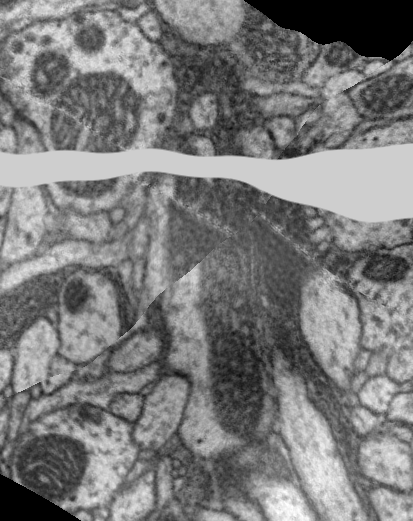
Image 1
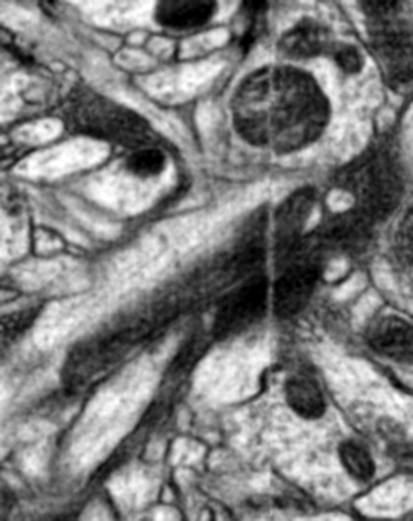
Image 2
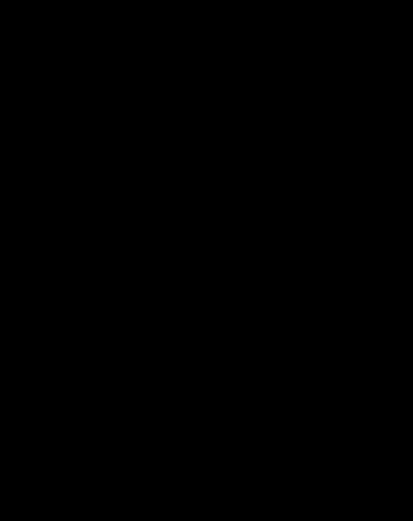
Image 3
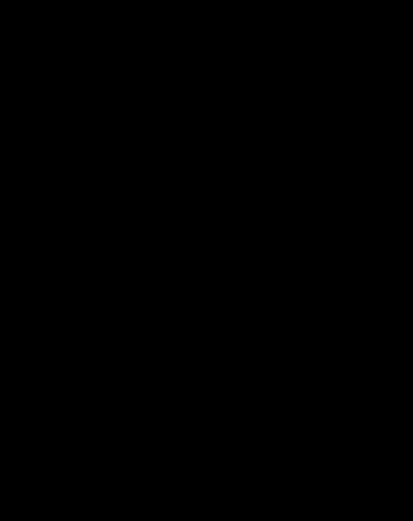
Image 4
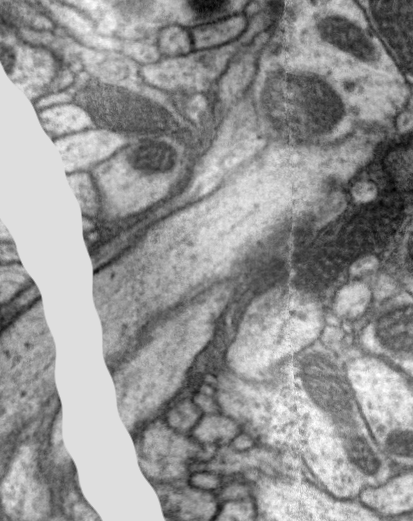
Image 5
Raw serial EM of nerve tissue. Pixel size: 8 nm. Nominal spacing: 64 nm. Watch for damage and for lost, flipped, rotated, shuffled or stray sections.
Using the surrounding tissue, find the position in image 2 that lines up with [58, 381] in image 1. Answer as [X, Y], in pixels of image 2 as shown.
[31, 174]

